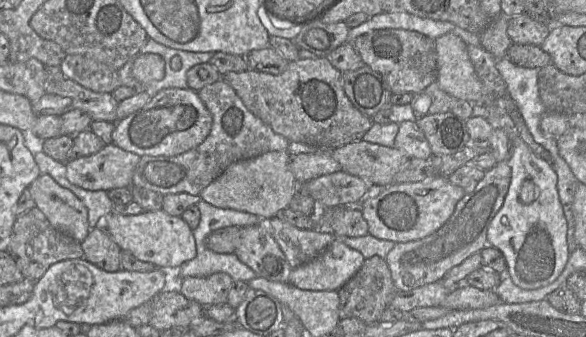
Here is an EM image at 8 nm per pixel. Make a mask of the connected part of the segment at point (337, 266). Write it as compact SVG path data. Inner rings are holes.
M336 239L318 257L293 269L288 283L302 290L338 291L362 267L364 256Z

